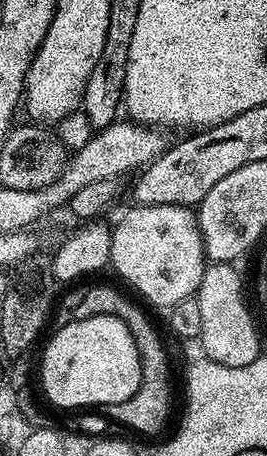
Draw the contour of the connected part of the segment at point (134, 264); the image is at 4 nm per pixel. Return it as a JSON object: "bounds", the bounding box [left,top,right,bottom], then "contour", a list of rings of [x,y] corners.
{"bounds":[111,204,207,310],"contour":[[[137,204],[121,216],[121,221],[112,225],[111,261],[112,271],[117,271],[135,291],[146,296],[153,304],[165,310],[190,299],[203,282],[207,267],[205,243],[201,237],[201,227],[197,225],[197,213],[192,207],[183,204]]]}

